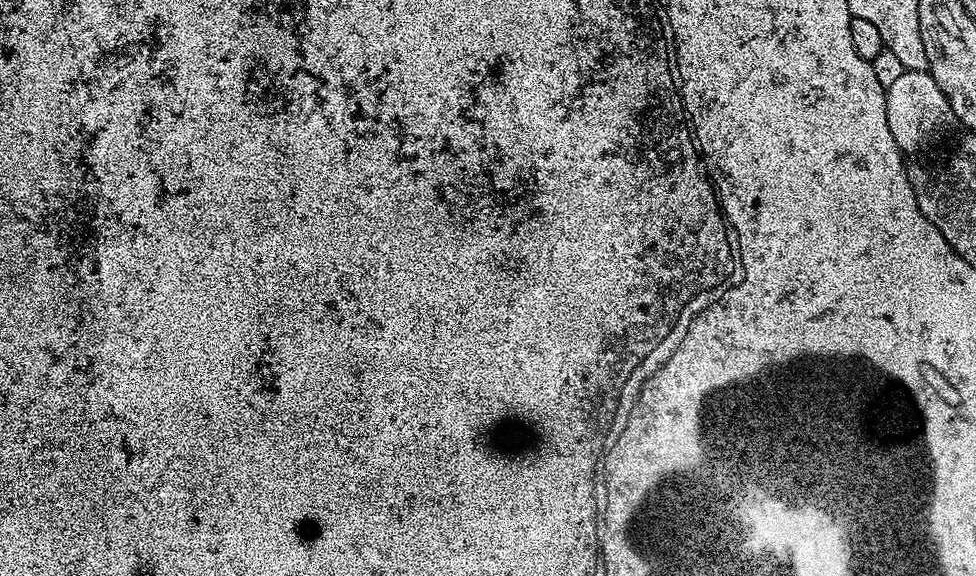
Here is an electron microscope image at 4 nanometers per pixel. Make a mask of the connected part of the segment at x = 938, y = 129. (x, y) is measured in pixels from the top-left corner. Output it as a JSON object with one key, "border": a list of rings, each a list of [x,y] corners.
{"border":[[[897,71],[897,76],[886,84],[886,122],[894,142],[898,142],[901,152],[920,152],[931,140],[936,140],[951,124],[954,117],[946,94],[938,90],[938,82],[927,72]]]}

